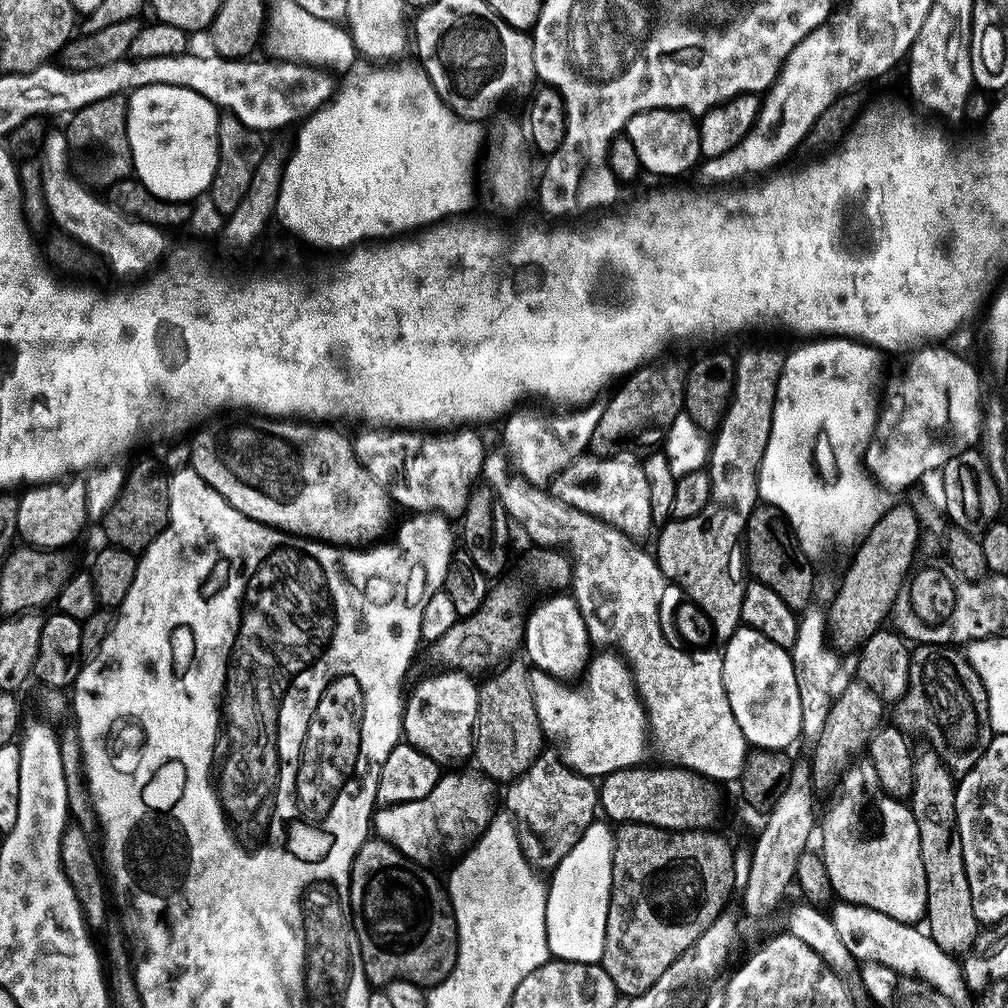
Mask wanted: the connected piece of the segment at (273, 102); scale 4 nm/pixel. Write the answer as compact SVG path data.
M181 54L179 56L163 56L159 59L158 64L164 72L169 72L173 81L187 85L188 88L198 90L211 103L216 105L217 109L224 110L229 100L238 108L236 109L241 119L247 120L249 126L259 130L261 133L269 134L275 128L282 127L292 114L296 111L304 118L309 115L307 105L300 104L302 95L316 94L315 99L320 104L327 104L329 100L336 95L338 80L331 76L329 69L324 66L309 66L306 63L297 62L277 62L275 59L267 58L259 64L253 58L217 58L215 55L208 56L203 60L200 56L188 56L189 54Z

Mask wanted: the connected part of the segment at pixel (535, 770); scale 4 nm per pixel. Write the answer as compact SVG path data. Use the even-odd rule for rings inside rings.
M545 750L517 780L507 785L507 811L511 812L525 829L528 827L532 831L529 836L527 833L523 837L522 843L524 853L537 869L555 868L559 860L566 858L574 842L578 842L578 838L582 838L584 831L597 819L598 788L592 784L594 783L589 777L575 772L551 750Z

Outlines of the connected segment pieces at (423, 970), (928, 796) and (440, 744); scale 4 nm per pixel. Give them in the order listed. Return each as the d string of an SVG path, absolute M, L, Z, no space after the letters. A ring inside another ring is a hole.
M369 838L365 840L364 845L356 852L356 857L352 863L352 885L350 886L350 898L352 899L352 925L356 928L356 937L360 943L360 953L364 963L364 973L366 978L373 985L387 985L391 980L409 980L411 984L421 986L431 986L440 980L445 980L450 974L450 970L456 961L456 918L452 914L452 902L445 885L432 872L424 869L423 863L417 862L413 857L407 856L405 852L397 850L393 844L387 840L379 838Z
M935 751L917 753L910 807L918 822L926 866L926 928L934 942L942 946L942 950L964 954L972 948L976 936L981 932L982 922L974 914L970 882L966 882L966 866L962 862L962 846L956 829L956 786L954 773L944 765Z
M436 670L412 694L407 695L404 708L403 739L427 755L441 761L471 757L476 747L476 719L480 705L477 681L467 672Z

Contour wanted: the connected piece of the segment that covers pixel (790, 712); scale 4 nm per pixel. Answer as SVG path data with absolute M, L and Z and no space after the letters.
M741 626L723 645L724 681L726 690L733 701L749 704L756 716L764 720L741 719L742 734L749 745L756 750L767 750L780 754L796 739L801 739L800 723L806 715L798 694L798 682L794 674L792 653L776 640L771 640L764 632L756 628Z

